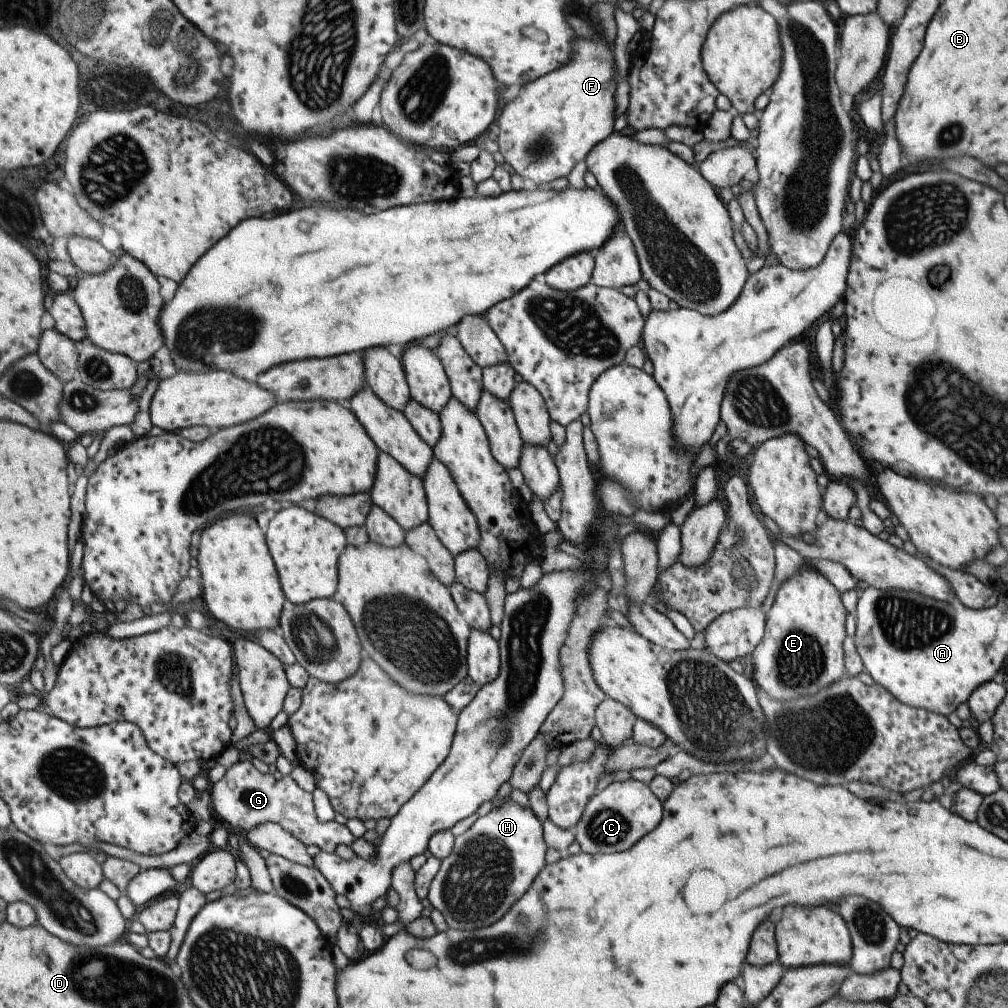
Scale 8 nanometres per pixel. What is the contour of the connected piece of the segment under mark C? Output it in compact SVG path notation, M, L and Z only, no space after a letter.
M635 779L624 781L613 781L595 793L585 804L580 820L574 826L574 840L580 846L581 852L585 854L618 853L633 846L643 834L653 830L663 814L662 802L652 793L652 790L645 783Z

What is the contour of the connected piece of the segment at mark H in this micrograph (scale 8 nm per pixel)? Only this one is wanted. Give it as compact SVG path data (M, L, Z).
M505 798L499 806L492 807L484 816L480 815L467 830L456 836L452 852L440 860L439 870L431 879L426 898L432 908L441 912L449 929L471 930L489 926L501 918L509 906L521 898L521 894L525 894L546 865L547 848L542 835L542 822L533 815L529 806L519 806L510 798Z

